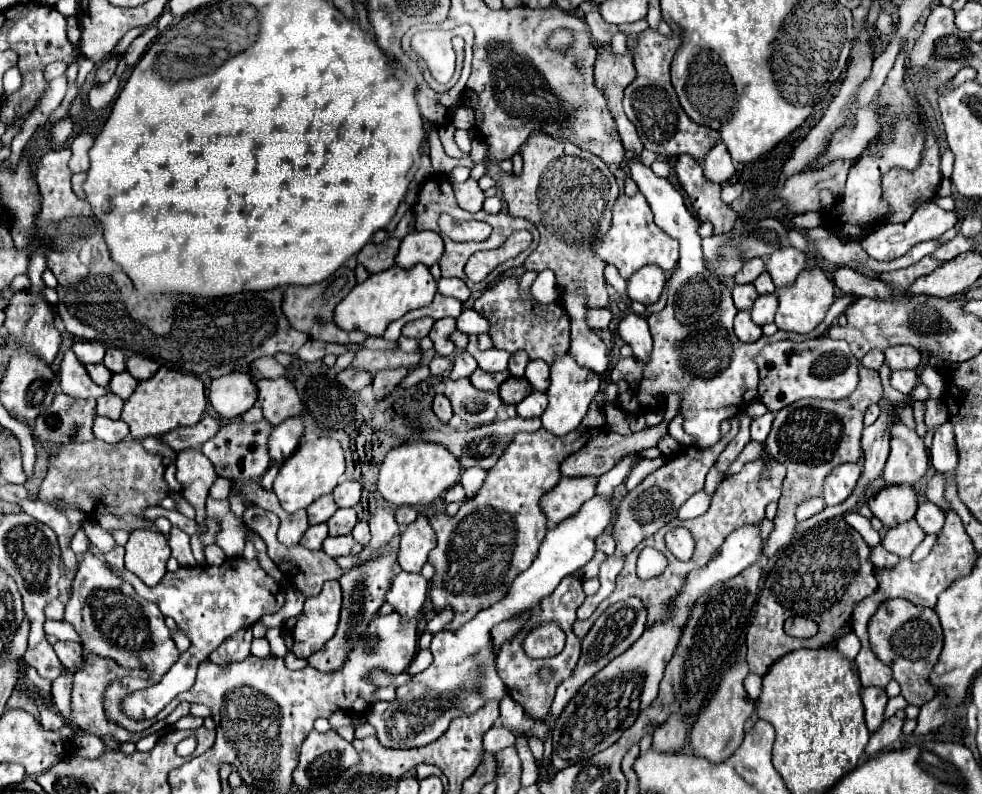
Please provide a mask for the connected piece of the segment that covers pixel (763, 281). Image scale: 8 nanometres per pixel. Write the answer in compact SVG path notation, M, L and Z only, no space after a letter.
M766 271L754 281L754 287L756 287L756 291L758 291L760 295L766 295L766 293L774 293L774 291L776 291L776 287L774 287L774 283L772 283L772 277L770 277Z

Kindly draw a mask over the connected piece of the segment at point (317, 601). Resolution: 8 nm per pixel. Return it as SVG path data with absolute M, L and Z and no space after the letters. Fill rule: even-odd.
M326 581L324 589L318 597L310 597L304 601L304 609L300 615L288 619L284 623L284 631L282 637L286 641L286 647L290 653L294 653L296 657L308 659L312 653L316 653L318 649L324 647L324 643L334 635L336 625L338 625L338 617L340 617L340 607L342 607L342 589L338 581Z

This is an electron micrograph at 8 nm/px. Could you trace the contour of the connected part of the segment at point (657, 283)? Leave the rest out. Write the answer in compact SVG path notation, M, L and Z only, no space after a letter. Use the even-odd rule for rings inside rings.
M646 265L628 279L628 299L652 305L658 301L664 285L666 277L662 269L658 269L656 265Z

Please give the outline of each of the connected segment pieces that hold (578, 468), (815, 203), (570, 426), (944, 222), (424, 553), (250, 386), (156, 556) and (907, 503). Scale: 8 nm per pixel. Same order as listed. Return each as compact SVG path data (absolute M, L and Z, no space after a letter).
M668 393L665 395L665 398L667 399L664 403L665 415L660 425L648 427L648 429L644 429L644 431L640 431L640 433L632 433L632 435L628 435L628 437L622 437L622 435L618 435L618 433L606 429L606 431L602 431L600 435L596 435L594 439L590 439L590 441L584 445L584 449L572 453L572 457L568 457L568 459L560 465L560 473L566 475L566 477L588 477L588 475L600 477L600 475L608 473L608 471L610 471L610 469L612 469L626 453L642 451L642 449L648 449L648 447L656 447L658 441L668 433L666 427L668 427L672 418L678 414L681 403L681 397L676 393Z
M836 159L816 171L792 175L778 191L778 199L786 201L786 207L790 213L820 211L820 191L828 189L832 191L834 199L840 199L844 195L848 171L852 165L856 165L856 161L858 159L852 159L852 161Z
M570 355L556 359L556 363L552 365L552 373L550 373L550 387L546 391L548 407L540 417L542 427L556 437L564 437L564 435L576 431L578 425L582 423L582 419L586 417L588 407L590 407L594 395L598 393L598 389L600 389L600 377L596 377L596 373L578 367Z
M928 201L924 205L920 205L920 209L916 209L916 213L912 215L910 221L906 223L888 223L888 225L880 225L876 229L872 229L872 233L864 235L864 241L858 241L860 247L876 261L892 261L896 257L902 257L904 253L908 253L914 245L922 243L922 241L932 241L938 239L940 235L944 235L948 229L952 229L960 219L960 211L944 211L940 209L934 201Z
M418 515L414 523L410 523L400 535L398 547L398 563L408 573L420 573L422 565L428 559L428 553L436 547L436 533L432 531L428 519Z
M228 373L210 383L208 399L222 419L242 417L257 400L258 389L250 375Z
M136 529L126 543L126 569L154 587L166 575L166 561L170 547L162 533L150 529Z
M892 485L882 489L876 497L868 501L874 517L886 527L896 527L914 519L918 507L918 493L910 485Z

